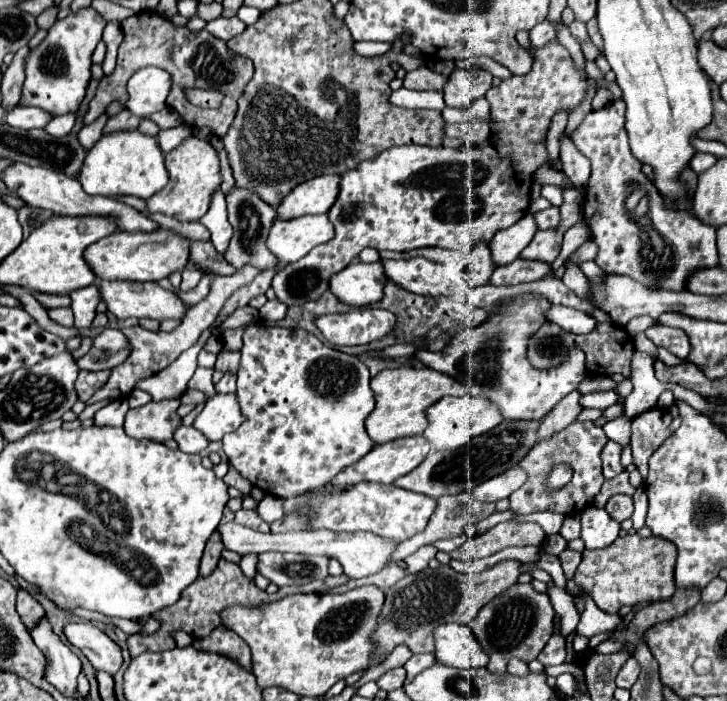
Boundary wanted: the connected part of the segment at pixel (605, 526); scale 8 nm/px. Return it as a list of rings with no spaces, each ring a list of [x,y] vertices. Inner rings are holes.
[[[589,506],[581,512],[581,538],[587,550],[601,550],[613,544],[621,526],[615,522],[605,508]]]

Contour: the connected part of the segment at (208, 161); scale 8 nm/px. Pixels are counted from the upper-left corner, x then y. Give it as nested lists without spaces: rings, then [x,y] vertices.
[[[191,136],[181,146],[165,154],[165,166],[169,170],[169,184],[167,188],[163,188],[163,192],[157,192],[155,196],[151,196],[151,200],[147,200],[147,212],[165,214],[177,218],[179,222],[199,220],[209,208],[211,192],[221,184],[217,152],[207,140],[199,140]]]

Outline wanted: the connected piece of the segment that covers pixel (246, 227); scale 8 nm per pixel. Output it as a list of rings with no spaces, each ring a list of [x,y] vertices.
[[[233,186],[233,190],[227,194],[227,212],[229,212],[229,222],[235,230],[235,236],[231,240],[231,252],[225,252],[225,258],[235,264],[235,268],[241,268],[243,264],[251,264],[257,268],[273,268],[277,264],[275,256],[267,252],[263,240],[267,238],[267,232],[275,220],[275,208],[271,208],[257,192],[251,192],[247,188]]]

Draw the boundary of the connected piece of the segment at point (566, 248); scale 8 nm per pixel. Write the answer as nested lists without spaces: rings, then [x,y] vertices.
[[[583,219],[579,220],[577,224],[571,227],[564,234],[561,252],[551,264],[551,272],[554,272],[564,264],[564,261],[577,250],[584,242],[590,239],[590,230]]]

